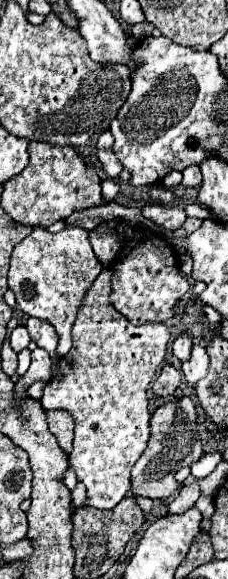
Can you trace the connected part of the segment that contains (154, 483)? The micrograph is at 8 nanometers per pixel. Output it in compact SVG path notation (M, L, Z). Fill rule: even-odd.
M189 396L169 400L161 404L151 418L151 438L149 446L131 468L131 494L143 498L167 500L179 488L175 482L175 472L183 466L191 466L203 456L203 444L196 427L197 413L195 404ZM161 484L161 486L159 486Z

